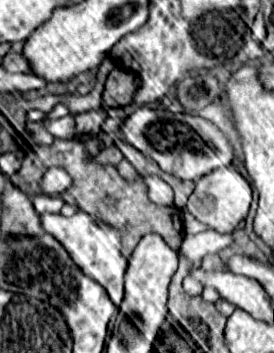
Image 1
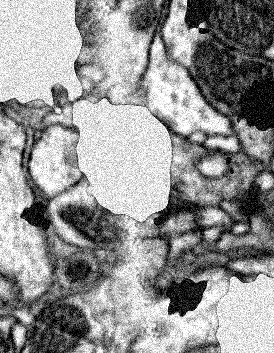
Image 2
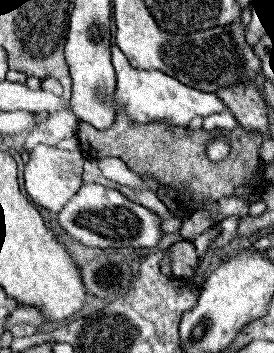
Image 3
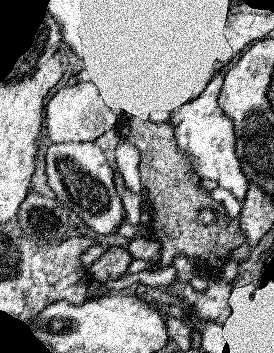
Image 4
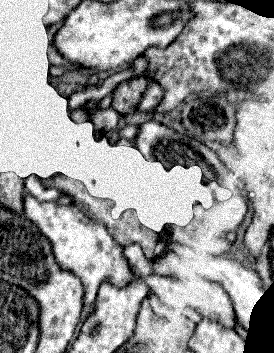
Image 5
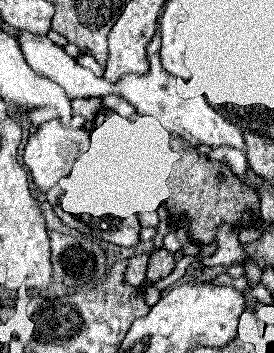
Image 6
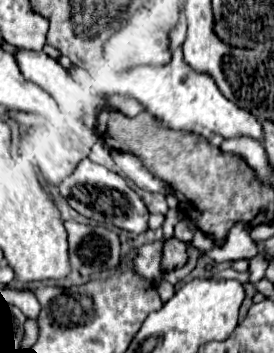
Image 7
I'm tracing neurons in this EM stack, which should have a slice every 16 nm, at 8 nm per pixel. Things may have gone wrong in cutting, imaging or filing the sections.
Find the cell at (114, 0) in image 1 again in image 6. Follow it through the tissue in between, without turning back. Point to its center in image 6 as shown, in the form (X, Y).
(192, 315)

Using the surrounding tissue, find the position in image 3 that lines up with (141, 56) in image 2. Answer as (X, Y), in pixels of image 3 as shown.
(107, 70)

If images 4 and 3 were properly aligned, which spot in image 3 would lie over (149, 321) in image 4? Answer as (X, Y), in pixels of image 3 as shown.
(250, 269)

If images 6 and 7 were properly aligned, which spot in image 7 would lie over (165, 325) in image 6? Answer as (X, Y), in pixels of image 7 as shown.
(180, 321)

